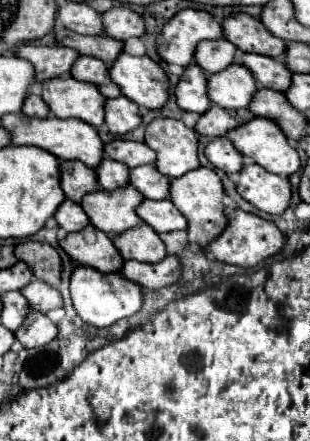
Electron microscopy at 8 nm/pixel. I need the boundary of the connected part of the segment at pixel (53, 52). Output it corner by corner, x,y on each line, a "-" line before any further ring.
25,44
17,50
17,56
29,60
35,66
37,80
49,80
57,76
67,76
71,66
81,56
77,50
67,46
33,46

